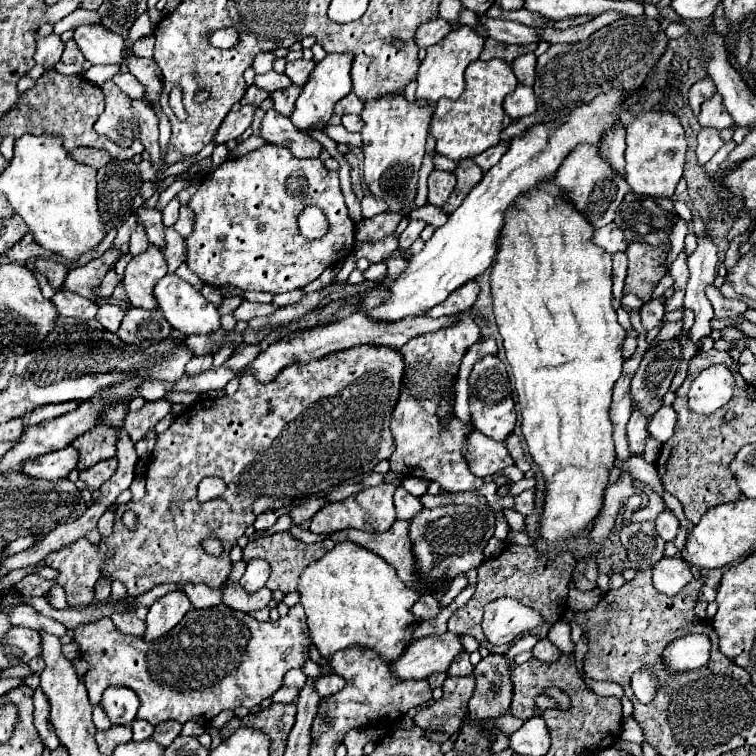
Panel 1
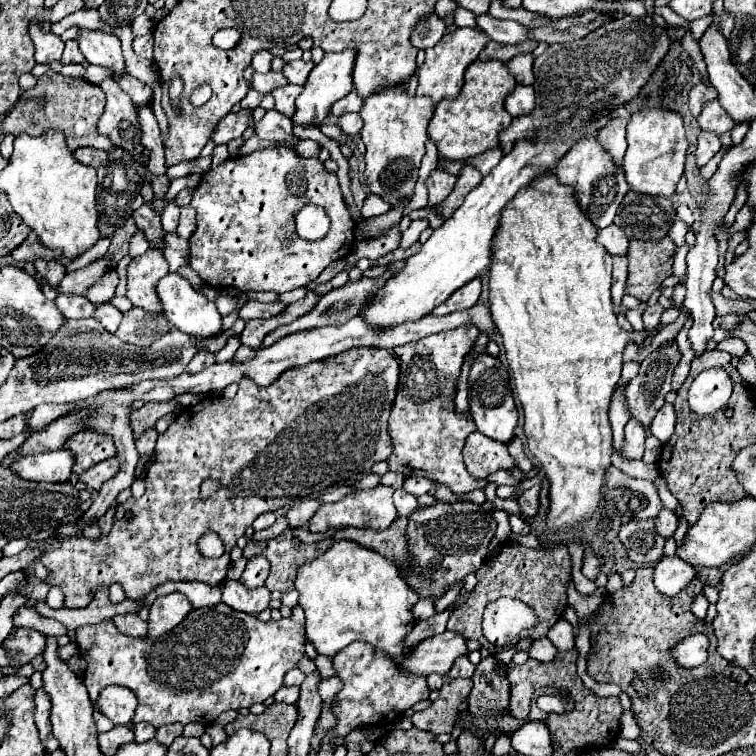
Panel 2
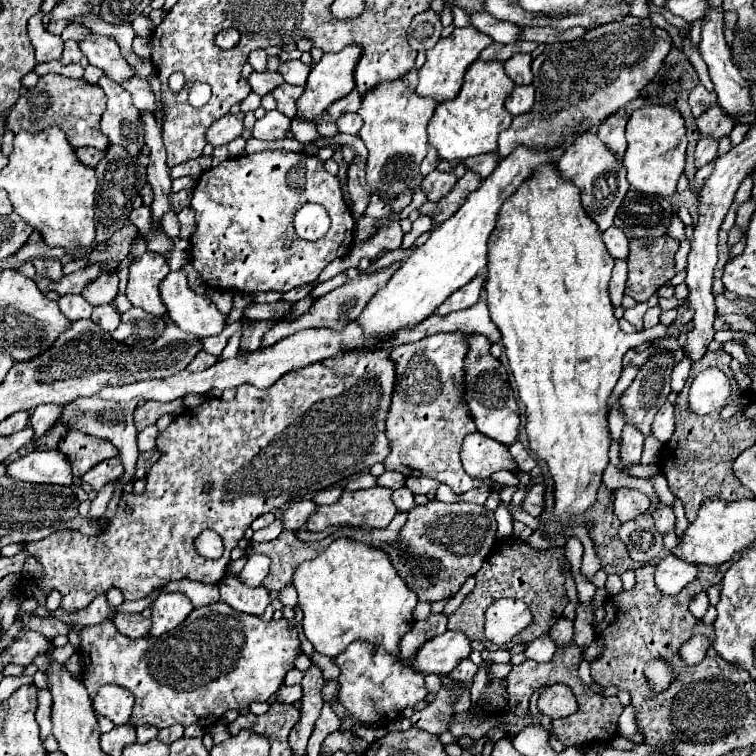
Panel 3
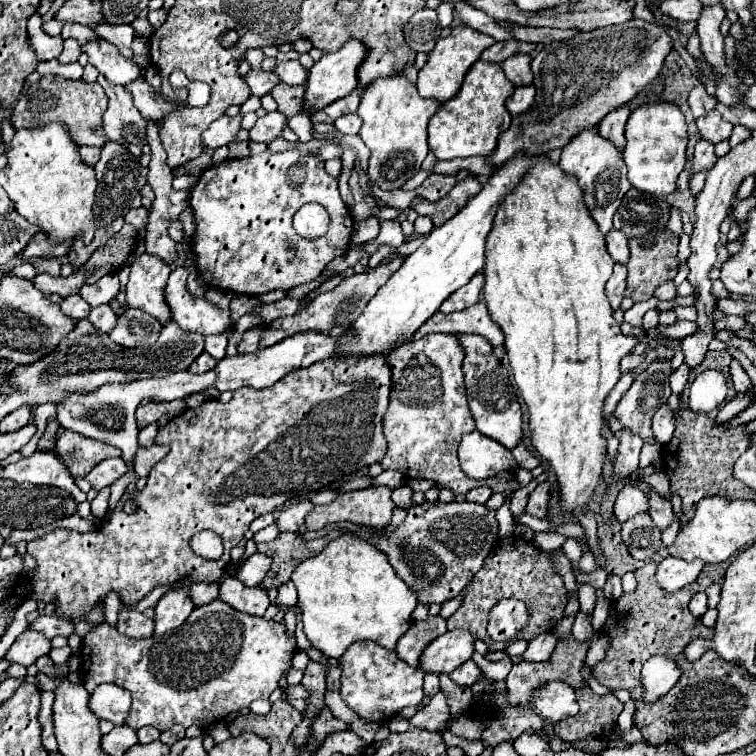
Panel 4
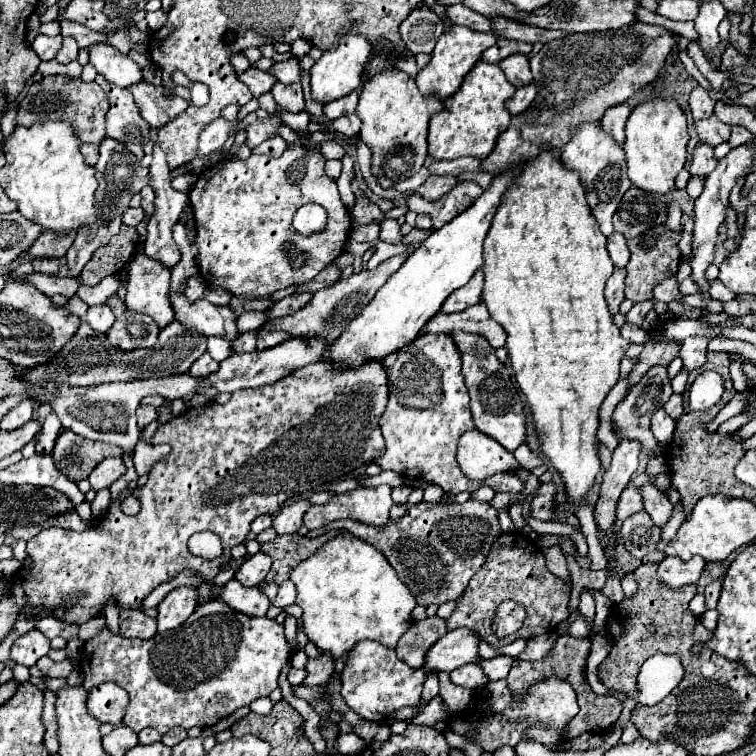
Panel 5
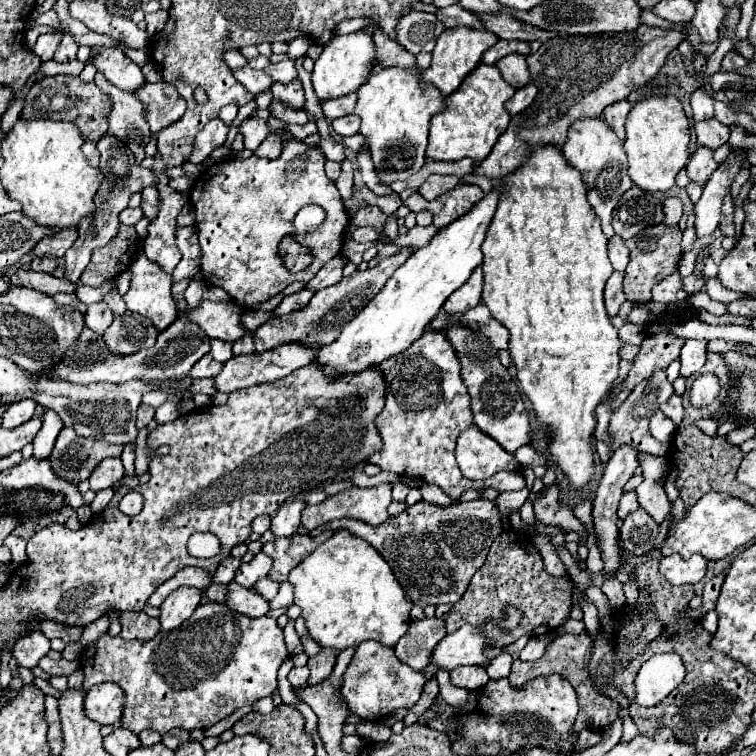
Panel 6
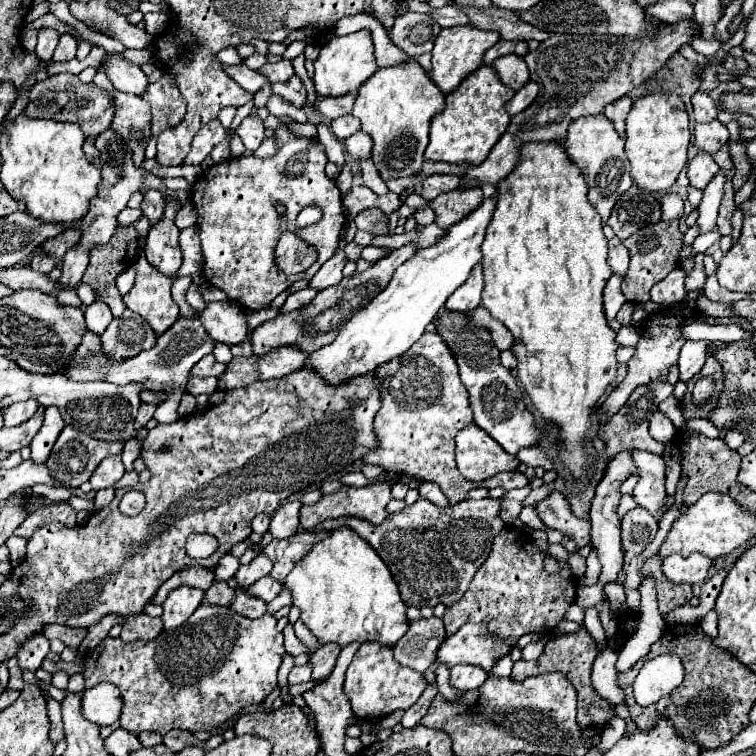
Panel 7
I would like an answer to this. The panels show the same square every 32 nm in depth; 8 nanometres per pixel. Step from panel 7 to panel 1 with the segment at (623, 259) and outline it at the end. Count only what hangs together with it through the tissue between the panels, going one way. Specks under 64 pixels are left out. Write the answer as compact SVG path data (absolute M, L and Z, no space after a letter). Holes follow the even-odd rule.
M612 222L612 224L606 224L598 230L594 230L594 238L592 238L600 248L604 248L606 252L618 252L618 250L626 250L626 240L624 240L624 234L622 230Z

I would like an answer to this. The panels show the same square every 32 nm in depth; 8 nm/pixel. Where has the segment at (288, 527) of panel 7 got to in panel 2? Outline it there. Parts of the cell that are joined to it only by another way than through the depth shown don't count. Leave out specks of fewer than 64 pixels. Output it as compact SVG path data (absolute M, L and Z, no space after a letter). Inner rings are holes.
M314 498L296 502L296 504L286 512L286 518L288 518L288 522L290 522L290 528L294 528L294 526L304 526L304 524L316 514L318 508L320 508L320 502L314 500Z

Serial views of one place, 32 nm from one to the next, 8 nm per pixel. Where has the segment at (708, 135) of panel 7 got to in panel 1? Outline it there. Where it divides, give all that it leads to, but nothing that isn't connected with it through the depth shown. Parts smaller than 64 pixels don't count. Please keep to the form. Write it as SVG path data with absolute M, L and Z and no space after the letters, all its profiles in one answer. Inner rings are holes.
M718 92L702 104L702 112L698 116L698 122L700 122L700 126L712 126L712 128L718 128L718 130L734 126L732 116L728 116L728 110L724 108L722 96Z

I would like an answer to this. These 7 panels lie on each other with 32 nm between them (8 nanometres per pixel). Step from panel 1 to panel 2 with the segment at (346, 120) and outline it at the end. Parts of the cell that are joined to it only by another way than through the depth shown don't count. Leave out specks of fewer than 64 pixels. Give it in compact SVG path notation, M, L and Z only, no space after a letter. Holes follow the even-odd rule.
M344 114L340 116L338 124L346 134L358 134L362 128L362 118L358 114Z

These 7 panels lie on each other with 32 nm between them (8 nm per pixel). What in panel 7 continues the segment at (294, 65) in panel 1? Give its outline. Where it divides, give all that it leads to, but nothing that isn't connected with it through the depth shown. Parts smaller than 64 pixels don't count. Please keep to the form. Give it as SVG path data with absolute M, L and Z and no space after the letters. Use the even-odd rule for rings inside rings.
M280 60L276 64L266 64L266 66L260 68L260 72L268 80L272 80L272 84L274 82L286 82L286 80L290 80L296 74L294 68L292 68L292 60Z

